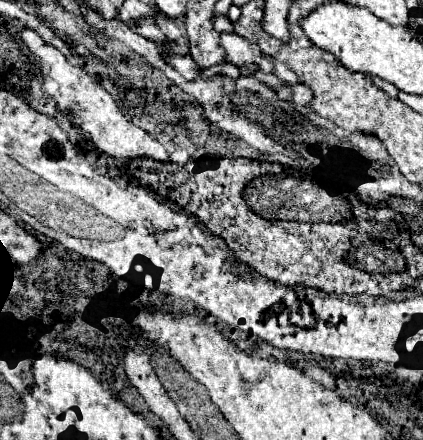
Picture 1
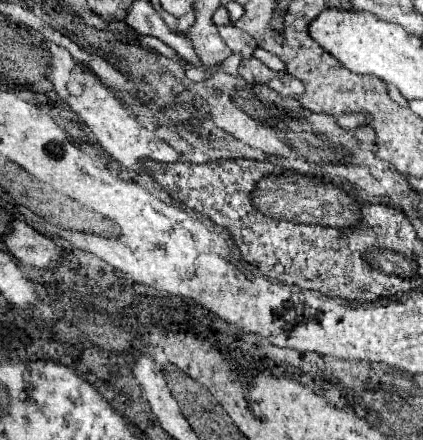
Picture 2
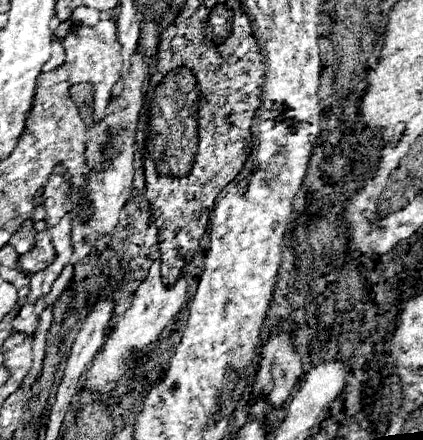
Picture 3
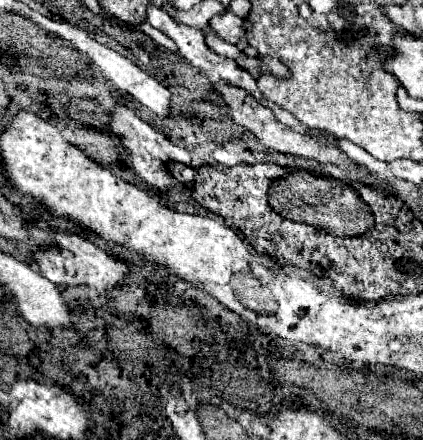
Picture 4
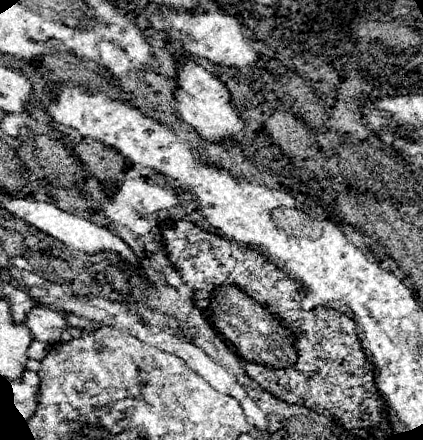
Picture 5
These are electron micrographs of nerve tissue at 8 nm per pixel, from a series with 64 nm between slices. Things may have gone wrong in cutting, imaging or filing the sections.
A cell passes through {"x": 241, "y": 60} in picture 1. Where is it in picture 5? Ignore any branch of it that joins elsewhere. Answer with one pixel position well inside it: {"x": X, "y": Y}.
{"x": 46, "y": 325}

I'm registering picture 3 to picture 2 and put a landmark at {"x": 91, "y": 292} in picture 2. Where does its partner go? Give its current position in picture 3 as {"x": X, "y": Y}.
{"x": 306, "y": 323}

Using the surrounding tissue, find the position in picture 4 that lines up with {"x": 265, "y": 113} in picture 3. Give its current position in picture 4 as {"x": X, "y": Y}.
{"x": 305, "y": 294}

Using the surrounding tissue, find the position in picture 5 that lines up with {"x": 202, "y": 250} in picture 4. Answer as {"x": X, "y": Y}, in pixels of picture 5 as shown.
{"x": 232, "y": 197}

